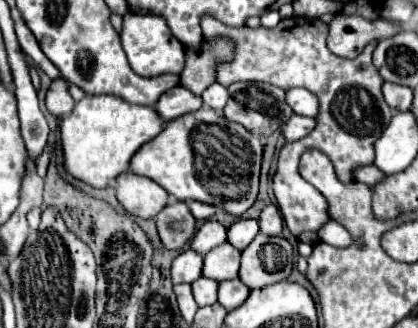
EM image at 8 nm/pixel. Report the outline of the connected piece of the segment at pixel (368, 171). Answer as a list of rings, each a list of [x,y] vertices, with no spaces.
[[[356,166],[354,168],[354,178],[358,180],[358,182],[364,182],[364,184],[370,184],[370,186],[374,186],[380,178],[384,178],[384,172],[380,172],[380,170],[376,170],[376,166]]]

